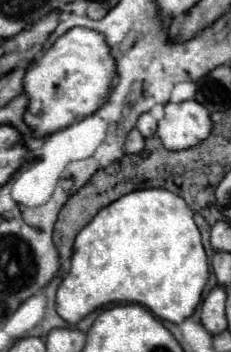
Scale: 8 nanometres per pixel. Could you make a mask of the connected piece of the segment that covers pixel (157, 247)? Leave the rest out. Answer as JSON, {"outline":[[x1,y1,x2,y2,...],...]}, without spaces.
{"outline":[[162,188,134,190,102,208,76,236,72,268,64,276,56,294,58,314,74,326,100,306,112,302,136,302,152,310,160,320,180,324,190,318,200,304,202,290,208,282,208,258,200,240,200,230,192,216,192,210,180,196]]}

